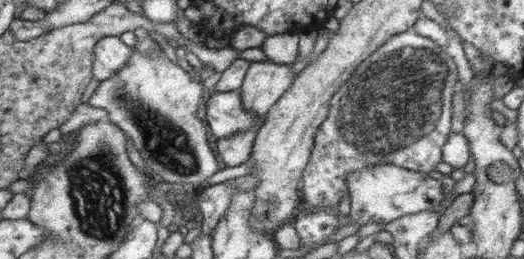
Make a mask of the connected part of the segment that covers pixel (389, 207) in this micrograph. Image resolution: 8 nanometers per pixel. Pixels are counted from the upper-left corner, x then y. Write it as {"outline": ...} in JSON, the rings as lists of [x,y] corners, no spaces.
{"outline":[[[379,164],[367,169],[359,169],[347,177],[350,197],[350,222],[359,224],[383,223],[399,220],[407,213],[418,213],[431,209],[443,201],[440,180],[427,178],[421,172],[415,172],[393,164]]]}

